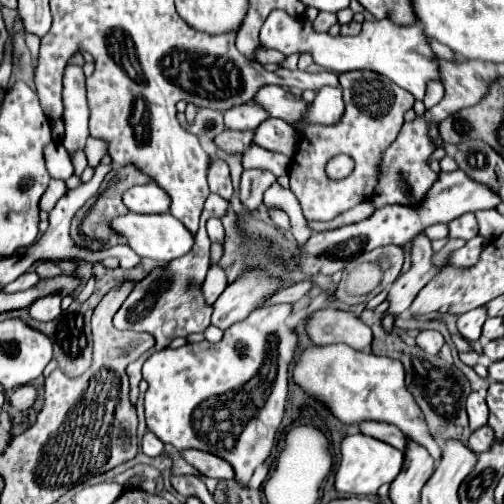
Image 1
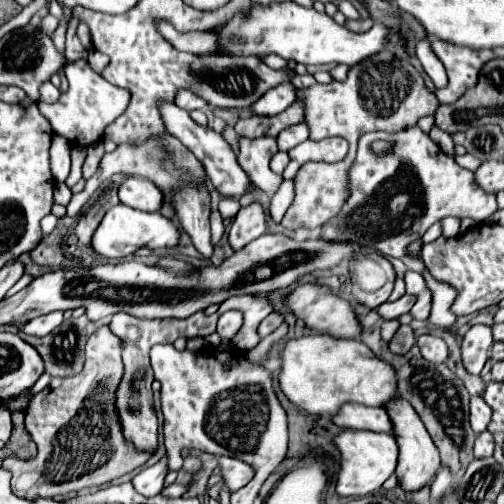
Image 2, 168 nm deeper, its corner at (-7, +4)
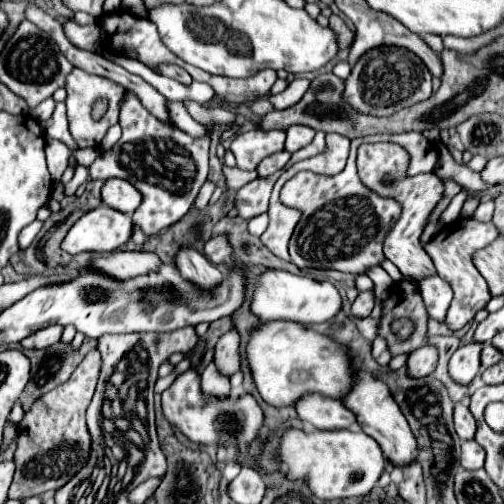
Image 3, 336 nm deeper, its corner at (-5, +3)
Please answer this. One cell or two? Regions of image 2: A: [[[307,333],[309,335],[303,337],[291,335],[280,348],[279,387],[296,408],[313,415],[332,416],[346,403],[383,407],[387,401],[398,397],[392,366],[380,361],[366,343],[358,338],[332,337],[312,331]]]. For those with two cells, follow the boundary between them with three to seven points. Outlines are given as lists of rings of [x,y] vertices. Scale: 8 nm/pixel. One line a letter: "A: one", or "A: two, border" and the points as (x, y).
A: one

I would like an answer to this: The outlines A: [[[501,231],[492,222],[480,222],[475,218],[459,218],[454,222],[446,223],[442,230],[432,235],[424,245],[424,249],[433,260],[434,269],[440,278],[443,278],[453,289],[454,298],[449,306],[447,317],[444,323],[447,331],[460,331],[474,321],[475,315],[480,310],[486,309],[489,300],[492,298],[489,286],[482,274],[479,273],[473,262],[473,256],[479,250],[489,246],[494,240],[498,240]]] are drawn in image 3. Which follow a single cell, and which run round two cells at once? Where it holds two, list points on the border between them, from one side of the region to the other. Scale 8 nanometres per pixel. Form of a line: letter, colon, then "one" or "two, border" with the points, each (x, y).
A: one

